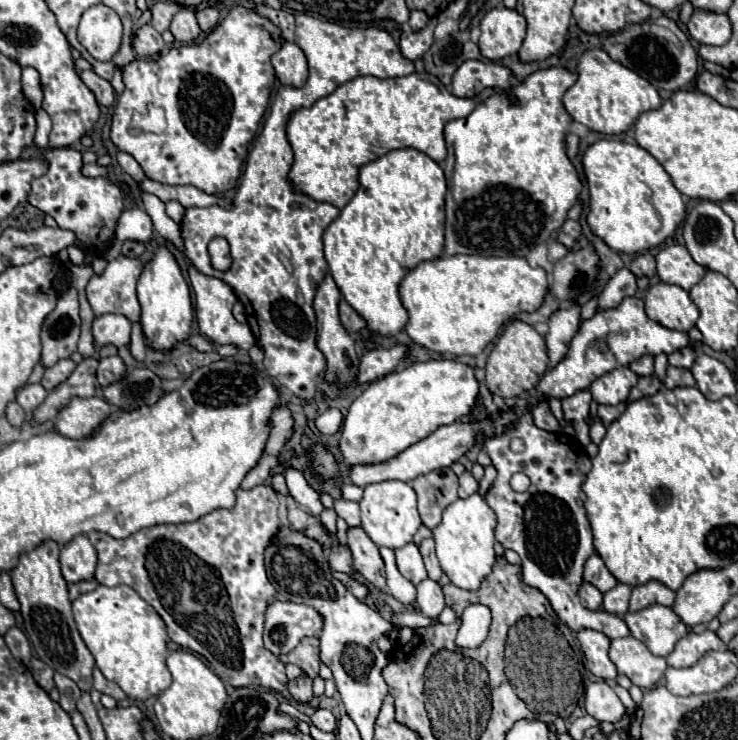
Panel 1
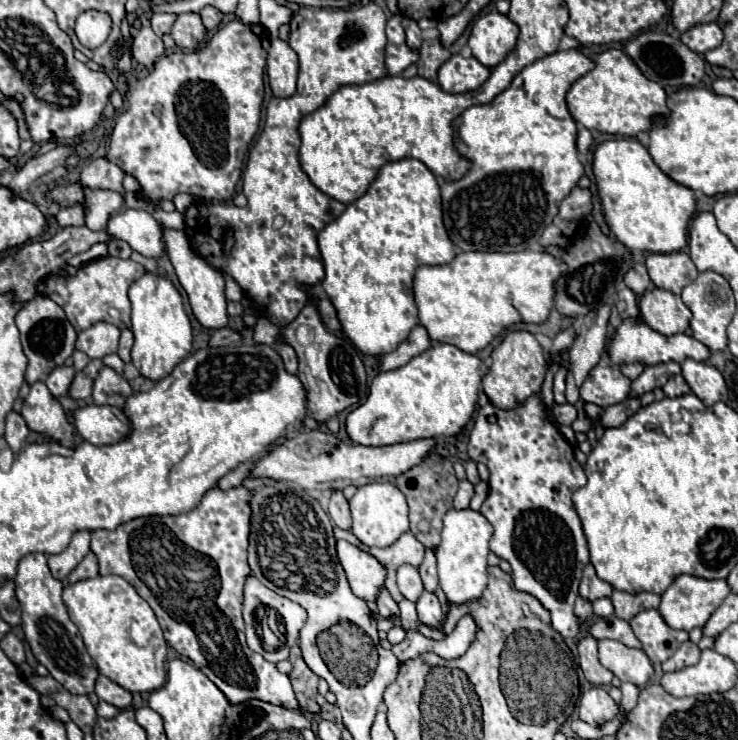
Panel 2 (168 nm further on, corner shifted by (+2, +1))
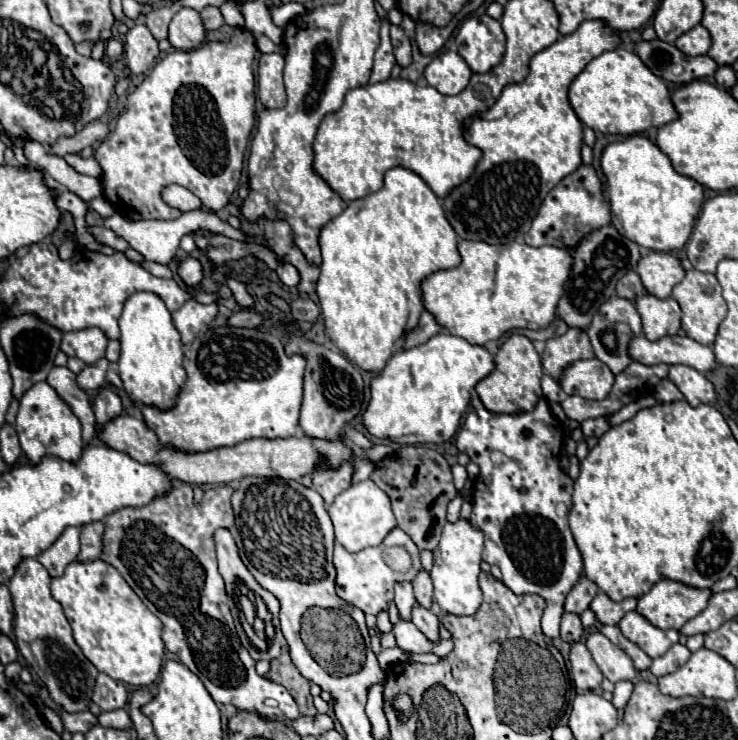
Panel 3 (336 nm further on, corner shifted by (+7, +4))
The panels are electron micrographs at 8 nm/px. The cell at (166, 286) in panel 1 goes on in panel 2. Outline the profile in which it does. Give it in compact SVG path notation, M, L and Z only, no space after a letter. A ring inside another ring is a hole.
M145 273L129 289L129 299L133 305L131 331L135 335L135 345L131 349L131 359L135 367L147 379L163 379L173 367L191 353L191 323L183 307L183 297L171 279L157 273Z

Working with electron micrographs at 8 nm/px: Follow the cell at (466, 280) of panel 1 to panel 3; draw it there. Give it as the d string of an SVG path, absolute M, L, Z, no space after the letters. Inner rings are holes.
M462 240L458 244L458 250L462 256L460 266L434 272L422 284L426 310L432 312L446 330L454 328L454 336L460 336L472 344L484 346L486 342L498 340L502 334L514 328L542 330L552 324L560 294L564 294L564 282L568 282L568 274L572 270L572 254L568 248L556 248L556 246L534 248L518 242L492 246L486 242Z

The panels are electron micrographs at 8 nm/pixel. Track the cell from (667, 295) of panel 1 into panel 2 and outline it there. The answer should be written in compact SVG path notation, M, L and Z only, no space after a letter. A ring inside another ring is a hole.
M657 287L643 293L639 301L639 311L645 323L663 335L685 333L693 317L679 295Z

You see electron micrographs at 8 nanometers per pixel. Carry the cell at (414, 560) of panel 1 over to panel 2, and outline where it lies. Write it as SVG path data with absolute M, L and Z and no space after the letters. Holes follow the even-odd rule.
M401 565L397 569L397 585L399 585L401 595L415 603L419 599L421 591L423 591L421 575L419 575L417 567L413 567L413 565Z

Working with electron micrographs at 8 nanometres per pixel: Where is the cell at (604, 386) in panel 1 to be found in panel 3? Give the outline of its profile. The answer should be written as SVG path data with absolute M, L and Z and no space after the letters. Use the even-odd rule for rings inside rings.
M598 358L576 360L564 368L560 388L566 394L582 396L586 400L604 400L614 386L614 374Z

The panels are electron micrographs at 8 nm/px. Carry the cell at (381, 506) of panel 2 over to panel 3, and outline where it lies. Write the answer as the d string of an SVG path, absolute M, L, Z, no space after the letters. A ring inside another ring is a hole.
M372 480L352 484L348 490L338 494L336 500L328 506L328 516L334 524L336 542L342 544L348 552L360 552L368 546L378 546L384 536L396 526L390 498Z

